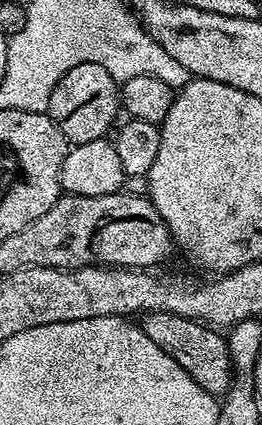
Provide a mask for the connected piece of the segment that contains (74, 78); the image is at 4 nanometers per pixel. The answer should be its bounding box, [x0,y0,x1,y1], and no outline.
[46,65,120,144]

